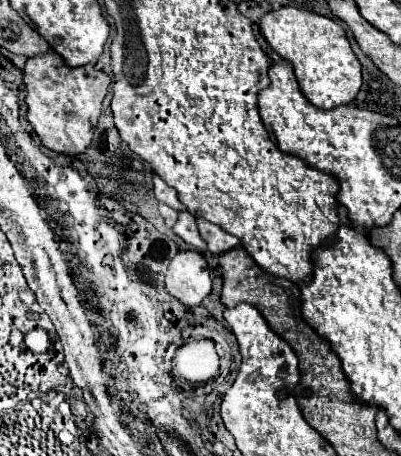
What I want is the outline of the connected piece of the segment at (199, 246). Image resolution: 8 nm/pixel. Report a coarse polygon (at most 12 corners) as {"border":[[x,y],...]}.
{"border":[[188,211],[178,213],[176,233],[200,253],[208,251],[198,233],[196,219]]}

